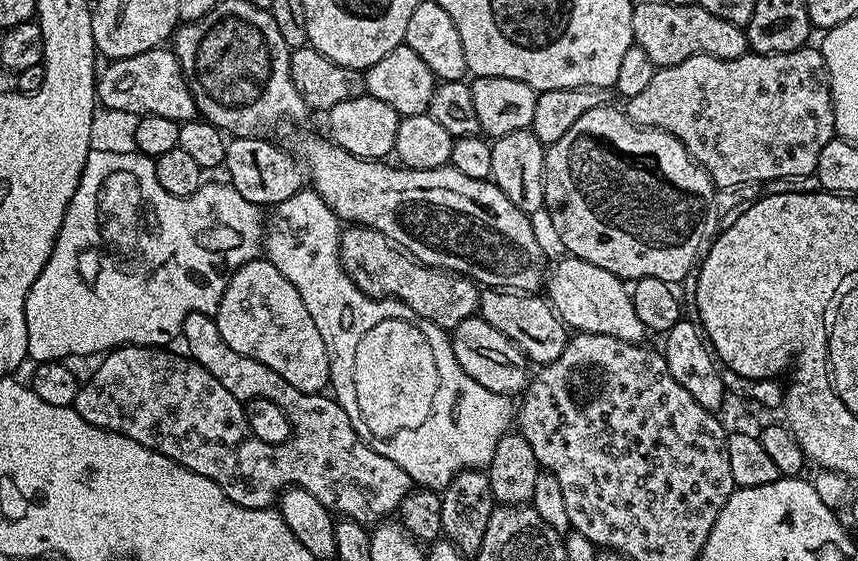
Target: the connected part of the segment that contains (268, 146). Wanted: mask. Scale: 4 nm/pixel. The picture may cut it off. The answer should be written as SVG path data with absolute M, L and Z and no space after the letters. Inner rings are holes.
M238 136L227 141L228 149L224 159L223 171L228 171L227 183L231 184L246 202L261 206L275 206L286 202L286 198L294 198L294 194L305 191L306 173L304 165L295 155L283 152L268 138L259 136Z

